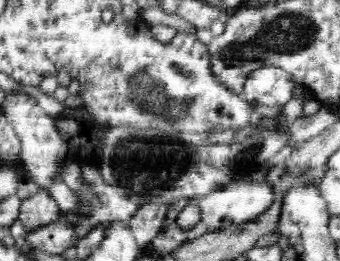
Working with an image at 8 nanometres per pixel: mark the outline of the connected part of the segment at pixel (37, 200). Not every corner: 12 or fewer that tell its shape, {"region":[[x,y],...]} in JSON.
{"region":[[46,189],[21,200],[19,219],[26,232],[61,217]]}

